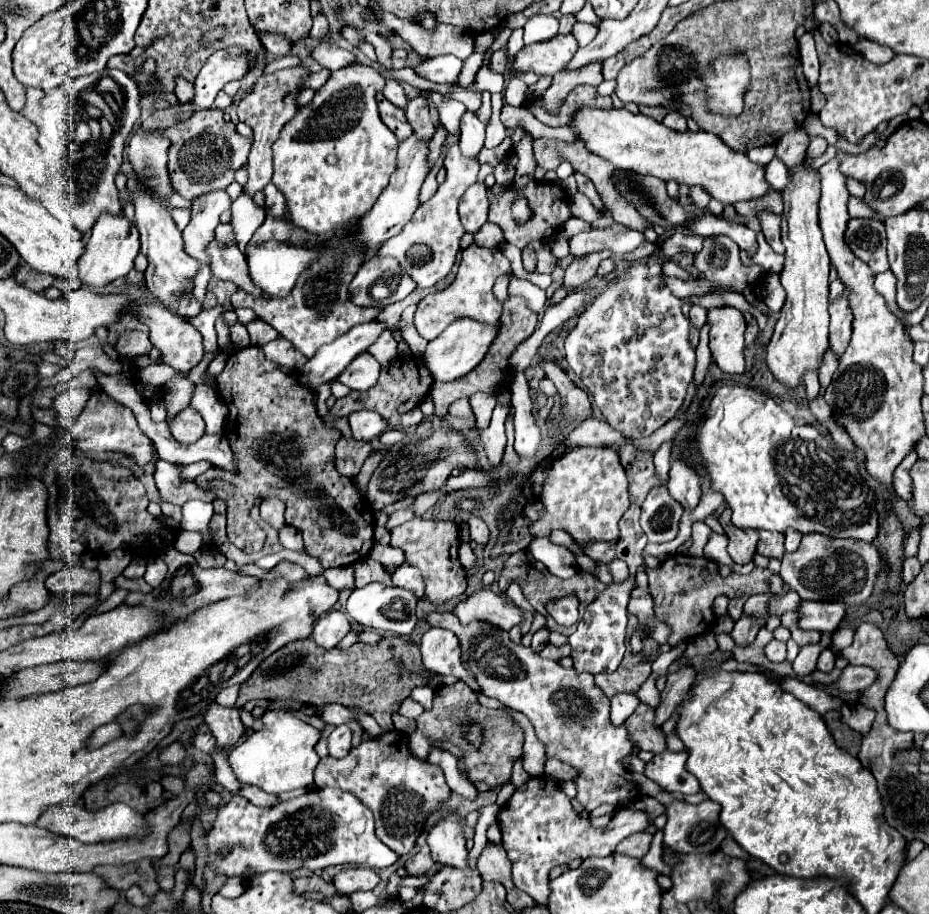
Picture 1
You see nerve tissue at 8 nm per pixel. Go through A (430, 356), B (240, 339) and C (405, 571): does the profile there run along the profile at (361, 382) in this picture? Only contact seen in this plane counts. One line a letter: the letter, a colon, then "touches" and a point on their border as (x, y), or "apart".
A: apart
B: apart
C: apart

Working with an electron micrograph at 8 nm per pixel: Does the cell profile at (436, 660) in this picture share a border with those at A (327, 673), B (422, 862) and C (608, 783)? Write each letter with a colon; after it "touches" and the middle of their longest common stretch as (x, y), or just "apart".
A: touches (421, 658)
B: apart
C: touches (459, 643)

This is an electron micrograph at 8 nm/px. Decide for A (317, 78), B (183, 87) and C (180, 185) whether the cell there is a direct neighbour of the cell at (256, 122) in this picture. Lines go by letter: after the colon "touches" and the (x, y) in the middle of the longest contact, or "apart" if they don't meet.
A: touches (306, 80)
B: apart
C: touches (250, 149)

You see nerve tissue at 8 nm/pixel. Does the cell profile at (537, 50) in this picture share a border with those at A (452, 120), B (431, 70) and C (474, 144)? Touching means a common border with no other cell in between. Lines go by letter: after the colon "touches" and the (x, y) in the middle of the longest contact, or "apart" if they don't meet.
A: apart
B: apart
C: apart

